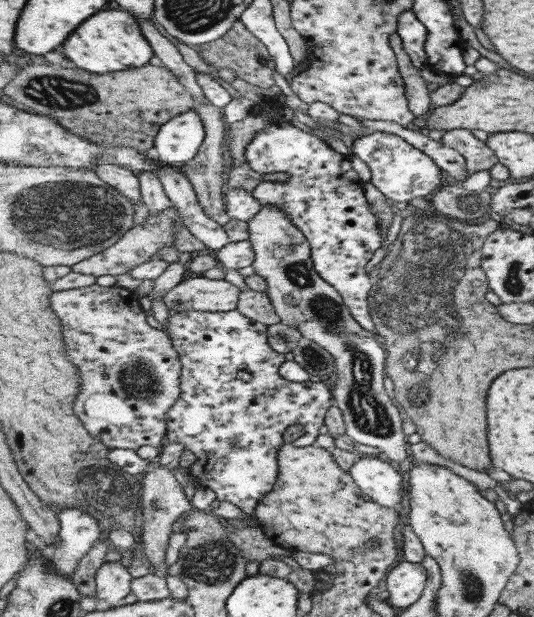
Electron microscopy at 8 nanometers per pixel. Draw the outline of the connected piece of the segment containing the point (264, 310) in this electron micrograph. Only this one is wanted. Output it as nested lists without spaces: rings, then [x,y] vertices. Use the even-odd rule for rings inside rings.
[[[252,289],[242,292],[237,309],[253,321],[260,321],[268,326],[281,322],[280,315],[276,312],[275,305],[267,292]]]

